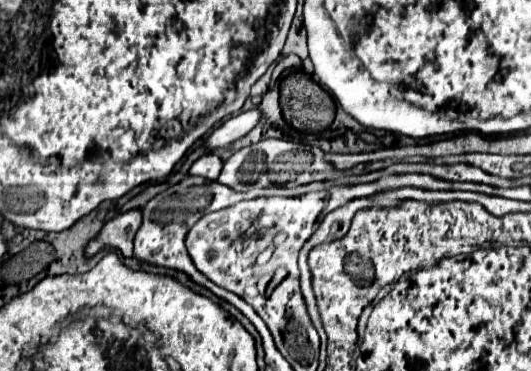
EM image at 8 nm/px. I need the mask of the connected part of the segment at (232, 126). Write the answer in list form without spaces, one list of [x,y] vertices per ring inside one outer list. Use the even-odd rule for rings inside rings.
[[[249,109],[249,111],[241,111],[233,117],[229,117],[219,129],[215,129],[209,139],[207,139],[207,147],[213,149],[225,149],[229,147],[229,143],[233,143],[235,139],[247,135],[261,119],[261,109]]]

